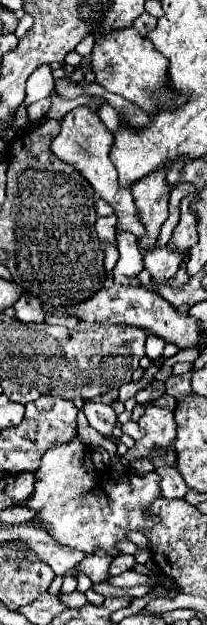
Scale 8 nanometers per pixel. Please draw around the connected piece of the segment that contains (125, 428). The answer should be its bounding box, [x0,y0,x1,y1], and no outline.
[120,421,144,441]

